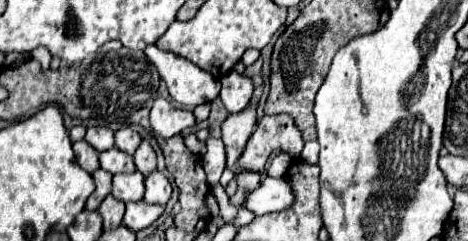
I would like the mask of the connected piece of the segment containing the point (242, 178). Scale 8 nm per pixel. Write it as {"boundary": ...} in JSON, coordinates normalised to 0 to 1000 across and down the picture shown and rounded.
{"boundary":[[[519,705],[519,714],[506,714],[506,722],[502,722],[502,747],[506,747],[506,797],[502,797],[502,813],[494,813],[494,846],[511,863],[511,855],[519,846],[519,830],[524,830],[524,813],[528,813],[541,780],[549,780],[549,763],[553,763],[553,722],[541,714],[541,705]]]}

